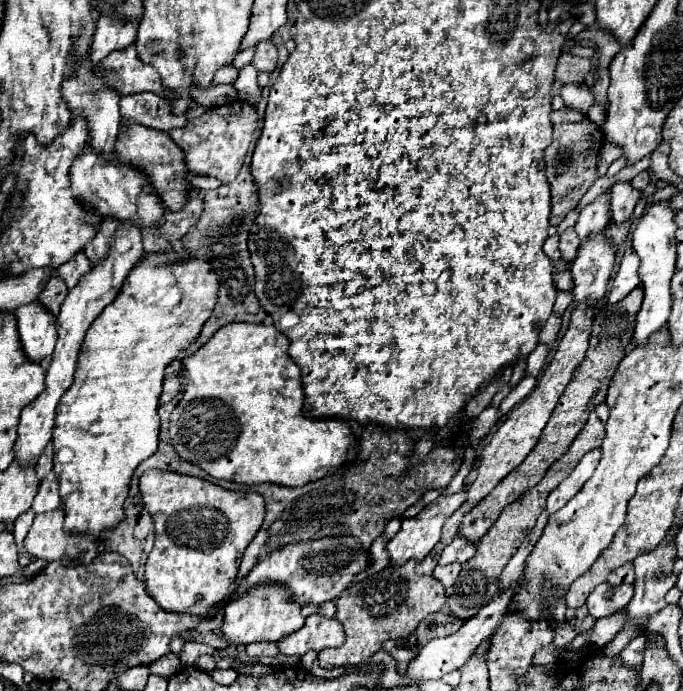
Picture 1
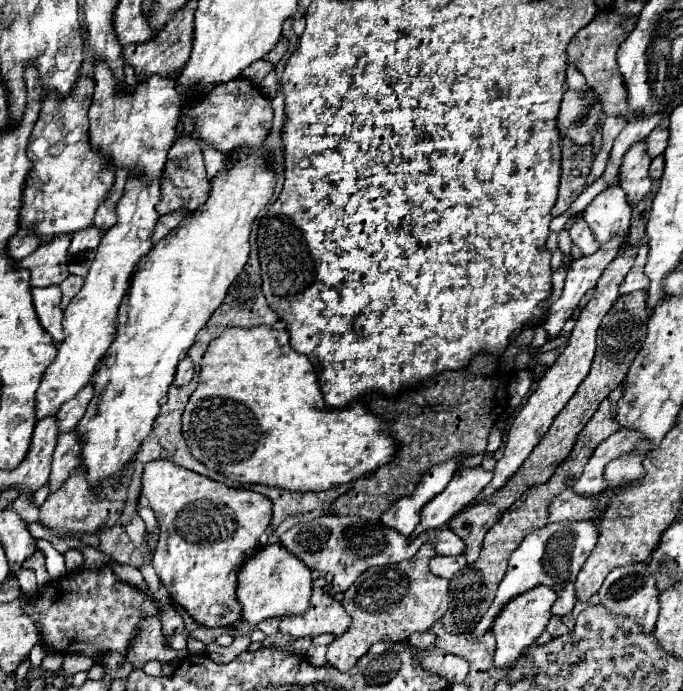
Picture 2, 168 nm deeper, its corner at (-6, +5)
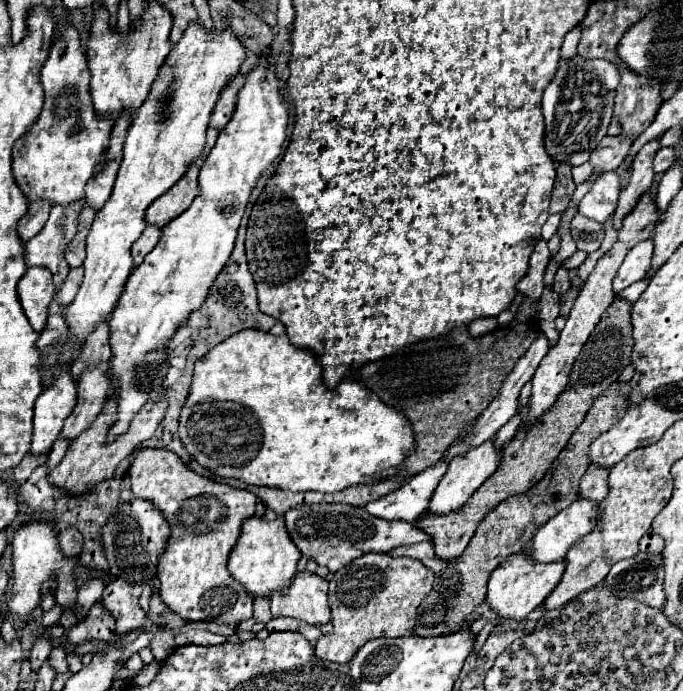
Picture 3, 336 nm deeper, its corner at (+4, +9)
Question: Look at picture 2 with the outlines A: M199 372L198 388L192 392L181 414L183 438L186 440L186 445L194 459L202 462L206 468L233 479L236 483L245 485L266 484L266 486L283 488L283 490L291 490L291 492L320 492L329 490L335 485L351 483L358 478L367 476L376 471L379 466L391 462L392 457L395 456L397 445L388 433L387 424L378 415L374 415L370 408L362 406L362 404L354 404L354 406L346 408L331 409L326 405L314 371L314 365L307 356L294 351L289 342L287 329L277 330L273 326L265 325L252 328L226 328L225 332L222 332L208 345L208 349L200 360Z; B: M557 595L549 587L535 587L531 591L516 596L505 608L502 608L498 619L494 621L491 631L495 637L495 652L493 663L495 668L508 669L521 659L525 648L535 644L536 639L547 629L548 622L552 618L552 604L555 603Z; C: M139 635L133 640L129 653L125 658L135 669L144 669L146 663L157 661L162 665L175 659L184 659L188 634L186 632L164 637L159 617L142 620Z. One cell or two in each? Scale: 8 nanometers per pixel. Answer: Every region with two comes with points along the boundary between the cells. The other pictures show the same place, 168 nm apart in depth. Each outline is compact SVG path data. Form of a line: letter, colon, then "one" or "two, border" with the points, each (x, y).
A: one
B: one
C: two, border (166, 637), (165, 640), (171, 648), (175, 650), (185, 649)

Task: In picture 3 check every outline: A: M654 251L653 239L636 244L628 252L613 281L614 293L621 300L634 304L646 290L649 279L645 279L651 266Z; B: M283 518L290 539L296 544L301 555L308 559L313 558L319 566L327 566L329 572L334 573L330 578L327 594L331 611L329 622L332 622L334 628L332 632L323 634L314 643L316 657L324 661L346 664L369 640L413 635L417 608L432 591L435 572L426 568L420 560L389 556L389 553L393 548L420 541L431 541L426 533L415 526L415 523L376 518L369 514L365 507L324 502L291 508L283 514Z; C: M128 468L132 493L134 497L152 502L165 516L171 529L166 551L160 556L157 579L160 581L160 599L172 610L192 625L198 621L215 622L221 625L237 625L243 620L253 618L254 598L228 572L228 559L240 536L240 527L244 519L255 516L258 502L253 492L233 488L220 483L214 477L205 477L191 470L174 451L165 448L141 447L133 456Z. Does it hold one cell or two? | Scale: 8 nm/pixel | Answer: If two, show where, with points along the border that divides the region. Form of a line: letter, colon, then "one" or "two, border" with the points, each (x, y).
A: two, border (644, 279), (628, 285), (616, 294)
B: two, border (388, 554), (374, 551), (363, 553), (334, 573)
C: one

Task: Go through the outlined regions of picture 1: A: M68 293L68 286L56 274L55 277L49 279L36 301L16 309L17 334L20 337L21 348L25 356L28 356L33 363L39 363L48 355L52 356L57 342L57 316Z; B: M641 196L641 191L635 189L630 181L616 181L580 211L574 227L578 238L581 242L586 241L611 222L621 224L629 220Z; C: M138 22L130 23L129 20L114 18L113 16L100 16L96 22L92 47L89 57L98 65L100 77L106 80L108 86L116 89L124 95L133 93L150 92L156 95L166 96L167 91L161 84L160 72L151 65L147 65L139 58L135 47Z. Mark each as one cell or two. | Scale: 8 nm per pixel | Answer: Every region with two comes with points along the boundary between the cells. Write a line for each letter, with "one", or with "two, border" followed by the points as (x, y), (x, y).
A: two, border (36, 300), (39, 300), (56, 316)
B: two, border (611, 188), (610, 205), (611, 221)
C: two, border (134, 44), (113, 50), (98, 65)

